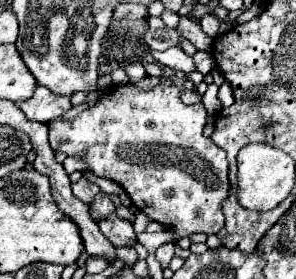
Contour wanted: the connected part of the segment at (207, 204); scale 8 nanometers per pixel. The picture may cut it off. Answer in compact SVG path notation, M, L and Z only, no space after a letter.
M167 81L149 91L137 89L135 85L127 83L117 87L113 85L103 91L97 105L81 111L73 121L51 121L49 143L53 151L85 159L89 163L89 171L93 171L97 177L119 183L141 213L173 231L173 241L179 241L181 237L189 237L193 233L211 235L223 227L221 203L229 193L229 163L223 149L219 149L211 139L203 137L205 121L205 107L201 103L183 105L179 99L179 89Z

